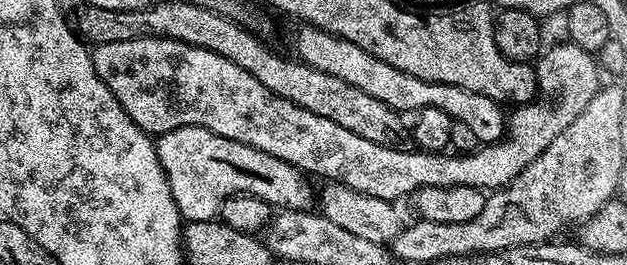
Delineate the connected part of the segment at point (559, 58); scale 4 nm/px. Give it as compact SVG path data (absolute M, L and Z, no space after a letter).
M148 37L147 39L137 39L136 41L108 41L107 43L99 43L93 48L94 64L96 65L96 73L100 77L100 81L104 81L104 85L108 85L108 89L112 89L112 93L116 97L116 101L120 101L120 105L128 113L128 117L132 117L132 121L141 131L146 132L151 137L157 137L168 133L172 129L180 129L181 127L203 127L212 133L220 133L221 135L229 135L231 137L245 136L245 131L250 130L248 142L256 149L260 149L264 153L272 153L272 157L280 157L284 161L288 161L293 167L300 168L307 176L315 177L319 175L322 181L331 183L343 183L348 185L348 189L356 189L356 193L364 193L368 197L380 197L391 201L399 201L405 197L413 196L416 189L421 187L477 187L479 189L497 189L506 187L519 175L528 165L532 165L532 161L536 161L536 157L540 157L540 153L544 153L544 149L548 149L548 145L552 145L552 141L556 141L556 137L560 137L560 133L564 133L564 129L568 129L568 125L572 125L572 121L576 121L576 117L580 117L580 113L584 109L584 105L588 105L588 101L592 101L592 97L600 89L598 83L598 63L591 52L580 49L575 43L563 41L555 47L548 46L538 55L536 59L536 70L538 72L538 94L531 103L523 103L515 106L509 112L508 122L506 124L506 134L498 143L487 143L479 146L479 151L474 151L471 155L450 155L451 153L435 153L433 151L419 151L417 149L409 149L410 151L402 151L401 146L385 147L384 145L376 145L376 141L368 141L358 134L352 133L352 129L344 129L344 125L336 125L336 121L332 121L328 117L316 117L316 113L308 113L308 109L300 109L300 105L292 105L292 101L284 101L284 97L276 97L276 93L272 93L272 89L267 89L265 85L260 85L260 81L256 81L256 77L252 77L252 73L248 73L248 69L240 69L240 65L236 65L236 61L228 61L228 57L220 57L220 53L212 53L212 49L204 49L196 45L188 45L184 41L176 41L175 39L161 39L160 37Z

